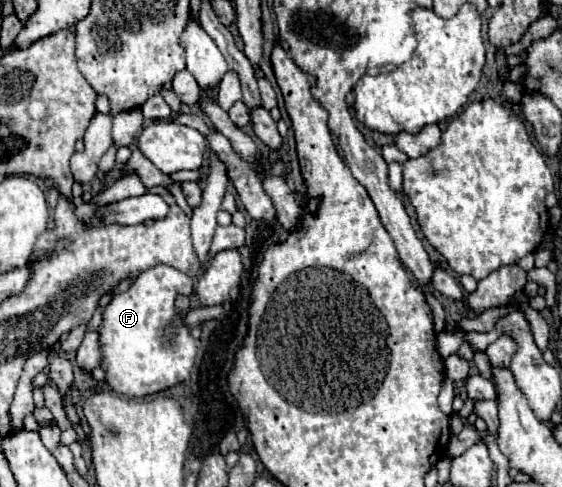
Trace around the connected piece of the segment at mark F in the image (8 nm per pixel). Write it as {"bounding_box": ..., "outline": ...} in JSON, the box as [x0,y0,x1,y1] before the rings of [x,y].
{"bounding_box":[98,266,200,398],"outline":[[[154,266],[142,272],[126,292],[112,298],[104,310],[98,334],[104,352],[102,368],[106,370],[106,384],[114,392],[128,398],[148,396],[190,376],[200,342],[182,324],[182,312],[174,310],[174,298],[190,292],[190,276],[172,266]]]}

